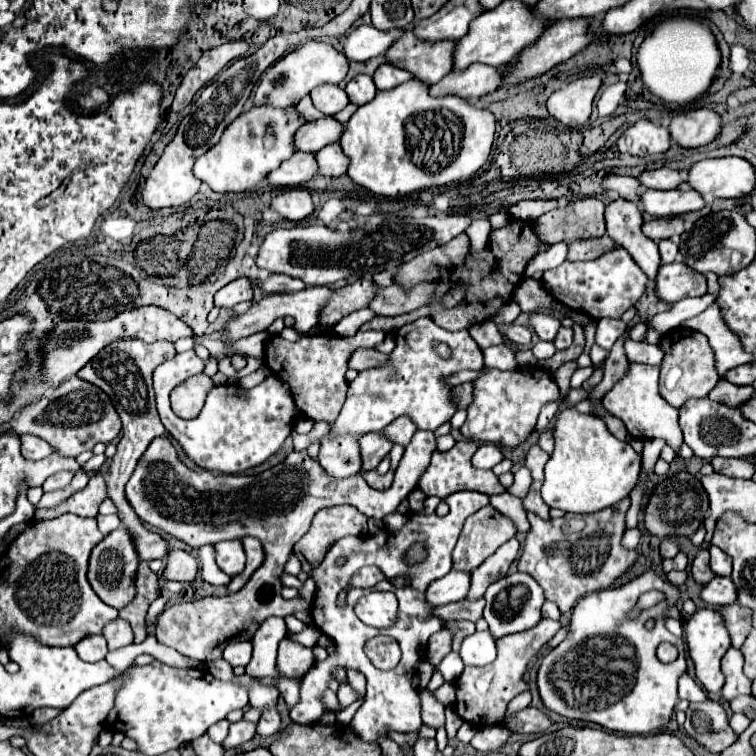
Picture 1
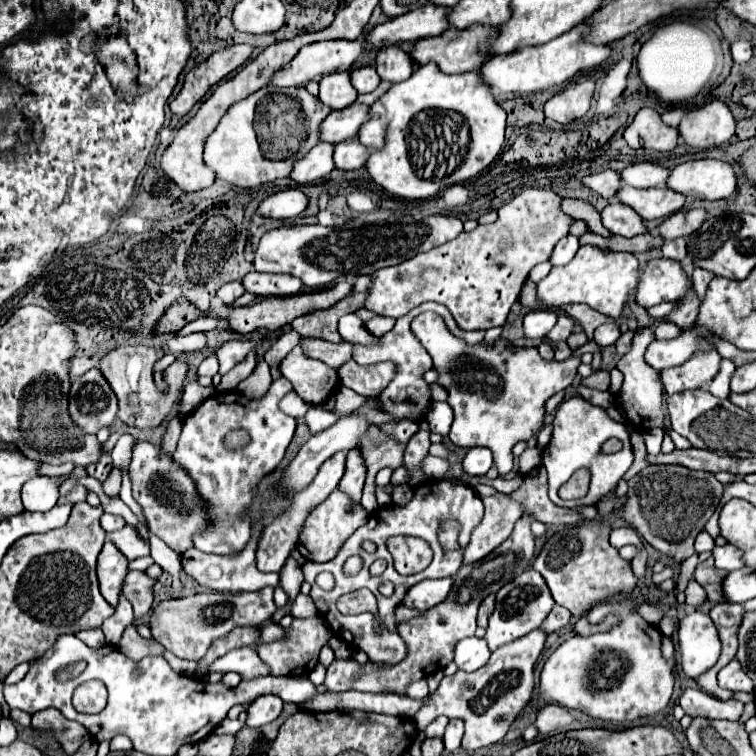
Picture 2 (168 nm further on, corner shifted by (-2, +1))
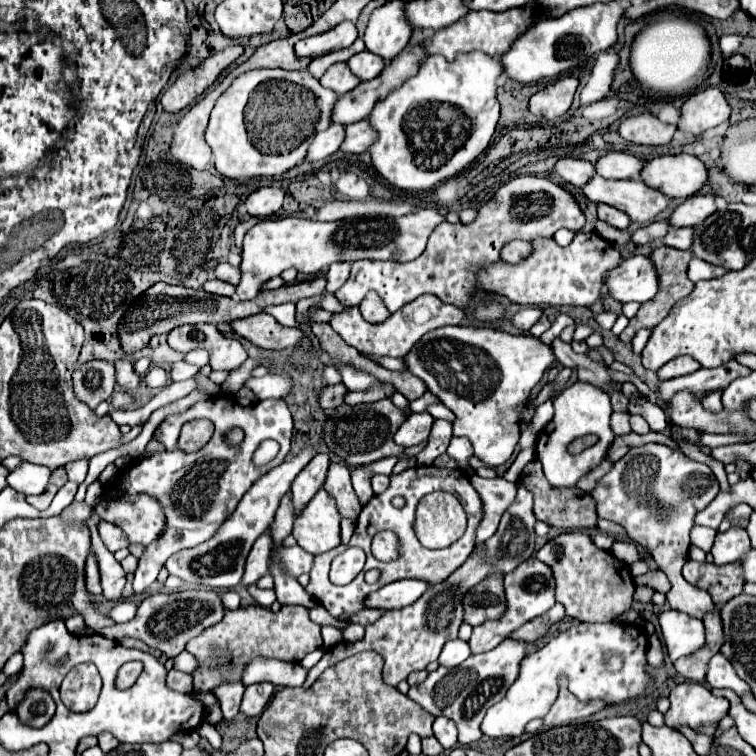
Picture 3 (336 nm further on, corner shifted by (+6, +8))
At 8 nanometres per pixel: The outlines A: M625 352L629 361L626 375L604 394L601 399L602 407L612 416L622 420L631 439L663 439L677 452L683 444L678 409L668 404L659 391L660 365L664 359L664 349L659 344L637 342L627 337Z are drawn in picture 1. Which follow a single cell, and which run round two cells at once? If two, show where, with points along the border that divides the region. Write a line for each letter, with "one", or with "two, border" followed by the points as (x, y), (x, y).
A: two, border (629, 362), (636, 361), (659, 367)

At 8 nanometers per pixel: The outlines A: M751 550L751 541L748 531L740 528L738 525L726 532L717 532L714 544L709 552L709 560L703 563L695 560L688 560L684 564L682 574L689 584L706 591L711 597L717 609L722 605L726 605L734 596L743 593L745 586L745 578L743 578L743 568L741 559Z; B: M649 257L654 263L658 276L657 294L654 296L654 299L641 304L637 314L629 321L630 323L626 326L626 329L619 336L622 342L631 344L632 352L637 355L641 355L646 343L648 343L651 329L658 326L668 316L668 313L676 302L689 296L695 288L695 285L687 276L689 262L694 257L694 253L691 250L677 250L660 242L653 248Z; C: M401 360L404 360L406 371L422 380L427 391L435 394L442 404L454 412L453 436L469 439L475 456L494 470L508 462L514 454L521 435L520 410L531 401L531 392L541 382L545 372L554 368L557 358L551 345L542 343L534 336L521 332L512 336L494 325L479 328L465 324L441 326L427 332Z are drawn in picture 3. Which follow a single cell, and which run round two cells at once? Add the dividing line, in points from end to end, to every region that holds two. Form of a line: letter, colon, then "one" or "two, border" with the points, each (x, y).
A: two, border (711, 559), (713, 563), (718, 565), (737, 560), (740, 561)
B: two, border (650, 329), (641, 328), (633, 336), (631, 343)
C: one

